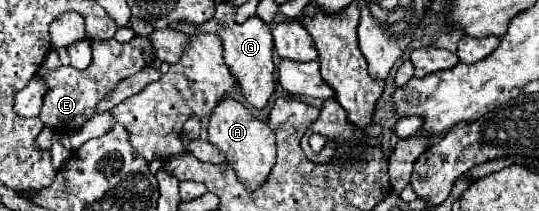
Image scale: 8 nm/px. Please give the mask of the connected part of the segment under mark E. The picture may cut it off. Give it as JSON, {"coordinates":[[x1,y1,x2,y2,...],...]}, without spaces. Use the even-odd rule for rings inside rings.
{"coordinates":[[135,35,131,43,119,43,115,39,109,39,109,41,93,41,91,47,93,47,93,63,85,71,75,71,73,67,59,67,55,71,47,67,39,67,37,77,41,77,47,85,47,93,43,95,43,107,39,113,43,125,55,127,61,133,79,129,85,121,89,121,95,115,97,103,109,91,113,91,121,79,131,77,145,67,143,51,149,51,153,55,153,47,149,45,149,39,141,35]]}

